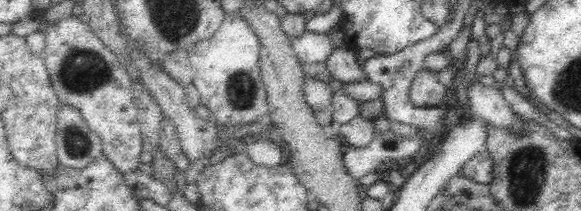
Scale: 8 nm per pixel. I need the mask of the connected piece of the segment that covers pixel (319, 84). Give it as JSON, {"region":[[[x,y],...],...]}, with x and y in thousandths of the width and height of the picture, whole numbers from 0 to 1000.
{"region":[[[551,360],[527,370],[520,422],[523,422],[523,469],[539,521],[547,588],[558,602],[573,583],[570,455],[575,436],[563,412],[554,370]]]}

